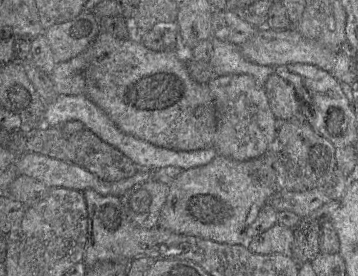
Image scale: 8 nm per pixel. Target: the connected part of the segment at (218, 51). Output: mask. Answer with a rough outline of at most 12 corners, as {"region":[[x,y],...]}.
{"region":[[212,37],[216,76],[247,74],[265,86],[270,66],[246,60],[240,46]]}

